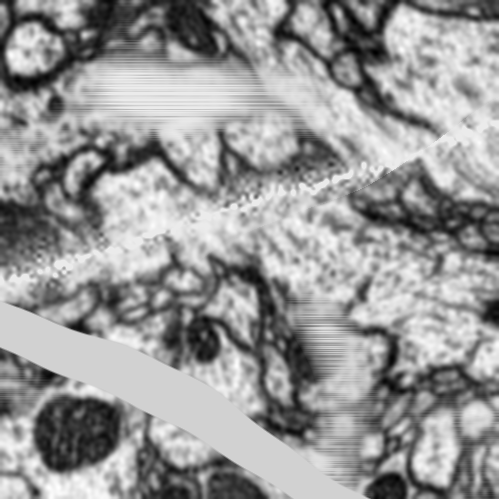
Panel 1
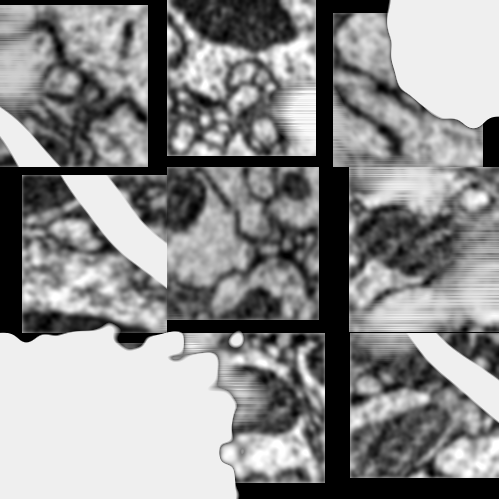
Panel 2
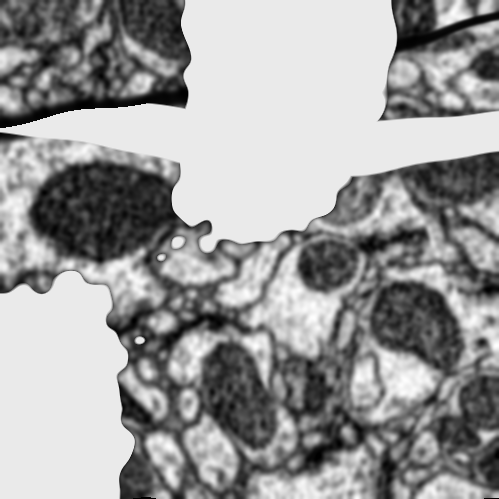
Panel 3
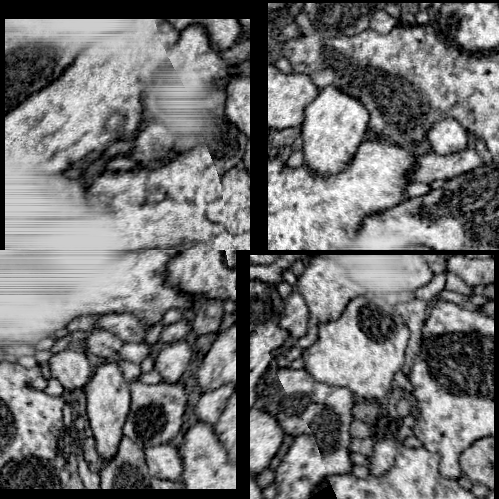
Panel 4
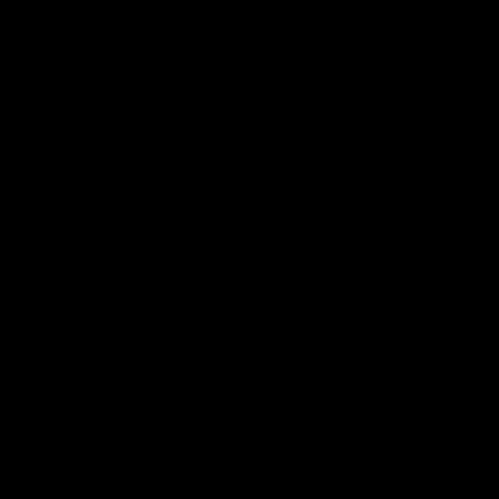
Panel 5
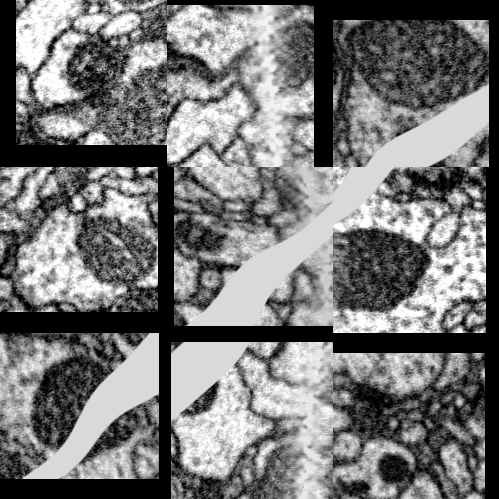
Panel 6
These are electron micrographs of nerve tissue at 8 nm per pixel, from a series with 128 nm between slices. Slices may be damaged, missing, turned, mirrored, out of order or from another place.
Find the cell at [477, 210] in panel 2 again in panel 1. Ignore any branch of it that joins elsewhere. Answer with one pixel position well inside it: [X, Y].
[86, 164]

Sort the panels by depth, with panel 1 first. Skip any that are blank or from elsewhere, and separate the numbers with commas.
1, 4, 2, 3, 6

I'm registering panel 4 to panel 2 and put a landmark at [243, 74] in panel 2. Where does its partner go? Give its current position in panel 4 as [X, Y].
[86, 317]

